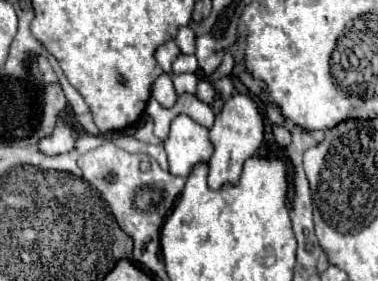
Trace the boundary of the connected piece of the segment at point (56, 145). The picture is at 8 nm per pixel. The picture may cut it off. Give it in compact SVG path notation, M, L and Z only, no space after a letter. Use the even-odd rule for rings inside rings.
M62 116L56 118L56 124L52 128L50 134L46 134L44 138L40 138L38 142L38 150L46 156L58 156L58 154L66 154L70 150L76 148L76 136L74 130L70 126L68 120L64 120Z

